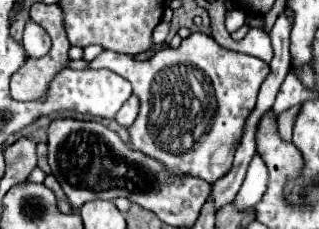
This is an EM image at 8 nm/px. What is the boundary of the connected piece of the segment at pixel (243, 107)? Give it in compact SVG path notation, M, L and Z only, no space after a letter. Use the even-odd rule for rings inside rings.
M192 33L178 49L160 49L146 61L102 51L88 69L102 67L128 79L140 99L140 113L128 127L130 147L160 161L176 177L190 175L210 185L230 171L258 89L270 73L264 61L228 51L202 33Z

